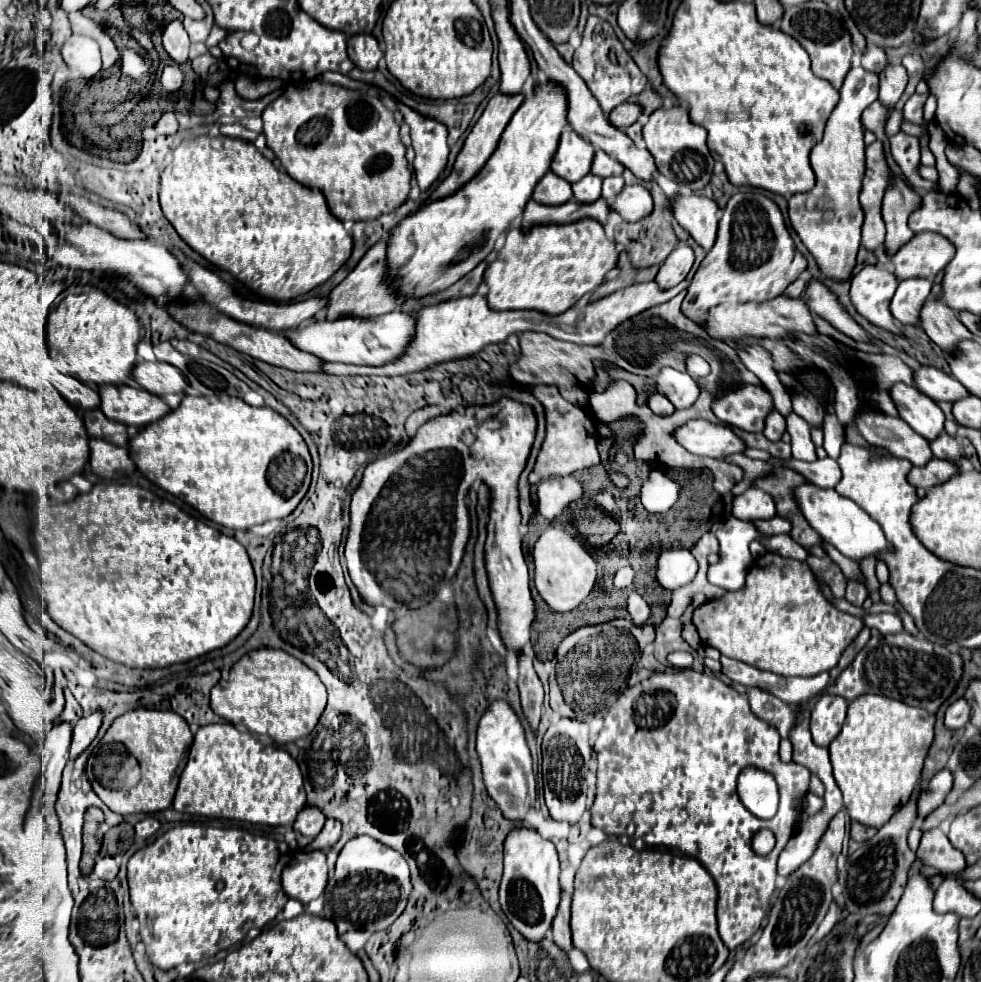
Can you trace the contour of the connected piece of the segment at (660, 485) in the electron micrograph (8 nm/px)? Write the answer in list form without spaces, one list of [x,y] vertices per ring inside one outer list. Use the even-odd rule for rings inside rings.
[[[654,468],[648,482],[642,486],[640,500],[648,512],[668,512],[680,496],[678,482],[670,480],[662,470]]]

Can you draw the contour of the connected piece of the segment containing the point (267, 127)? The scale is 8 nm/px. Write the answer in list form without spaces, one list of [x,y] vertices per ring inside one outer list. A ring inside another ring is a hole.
[[[312,80],[306,84],[286,86],[284,94],[266,106],[262,122],[268,148],[274,150],[288,176],[302,186],[318,188],[326,198],[330,212],[338,220],[378,218],[406,202],[412,174],[404,156],[406,150],[400,140],[400,126],[394,120],[394,114],[378,98]]]

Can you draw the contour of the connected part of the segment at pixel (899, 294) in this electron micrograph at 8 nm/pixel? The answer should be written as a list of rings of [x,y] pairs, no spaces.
[[[926,278],[902,280],[890,302],[892,316],[902,324],[918,324],[918,308],[922,308],[922,302],[930,296],[930,288],[932,282]]]

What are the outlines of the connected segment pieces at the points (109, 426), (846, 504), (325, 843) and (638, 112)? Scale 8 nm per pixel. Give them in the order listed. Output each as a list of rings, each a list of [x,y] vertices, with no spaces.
[[[94,408],[94,410],[86,410],[82,414],[82,420],[84,420],[84,426],[88,430],[88,434],[94,438],[102,438],[110,444],[118,444],[122,448],[128,446],[128,434],[126,434],[126,426],[106,418],[102,412],[98,412],[100,408]]]
[[[804,482],[798,488],[794,488],[794,500],[802,512],[802,516],[808,520],[808,524],[830,544],[834,544],[844,556],[852,560],[862,560],[866,556],[874,556],[880,550],[888,548],[888,540],[884,538],[880,526],[866,514],[858,504],[854,504],[850,498],[840,496],[832,488],[820,488],[812,482]]]
[[[328,818],[322,832],[314,838],[314,842],[308,846],[308,850],[324,850],[326,852],[328,848],[332,848],[338,842],[338,838],[342,834],[340,830],[342,830],[342,824],[338,820]]]
[[[620,104],[618,108],[614,108],[614,112],[610,112],[610,120],[614,120],[614,124],[618,124],[618,128],[626,130],[630,124],[634,124],[638,118],[642,116],[642,106],[640,104]]]

